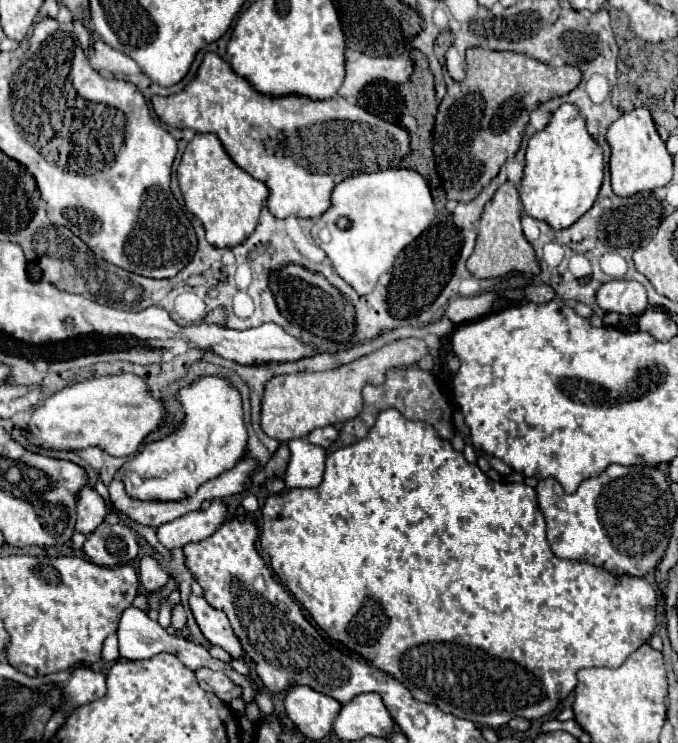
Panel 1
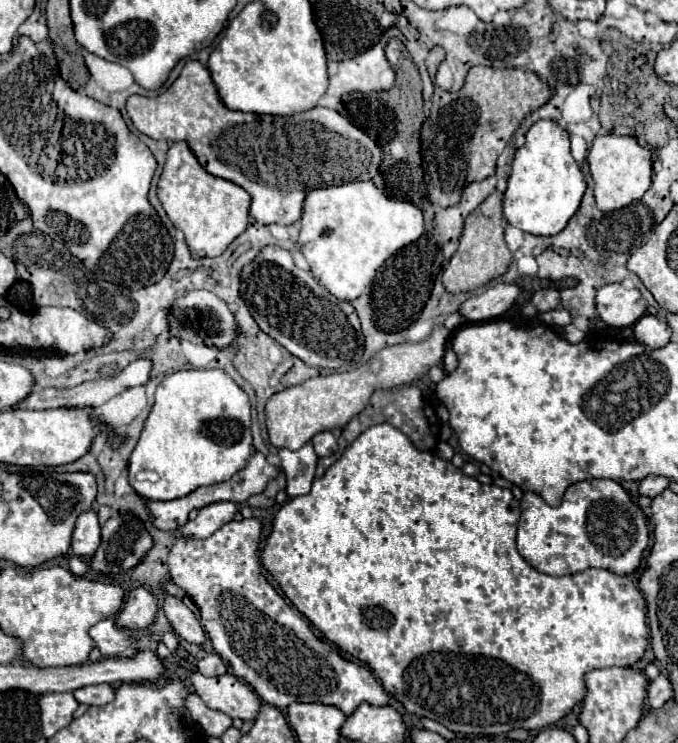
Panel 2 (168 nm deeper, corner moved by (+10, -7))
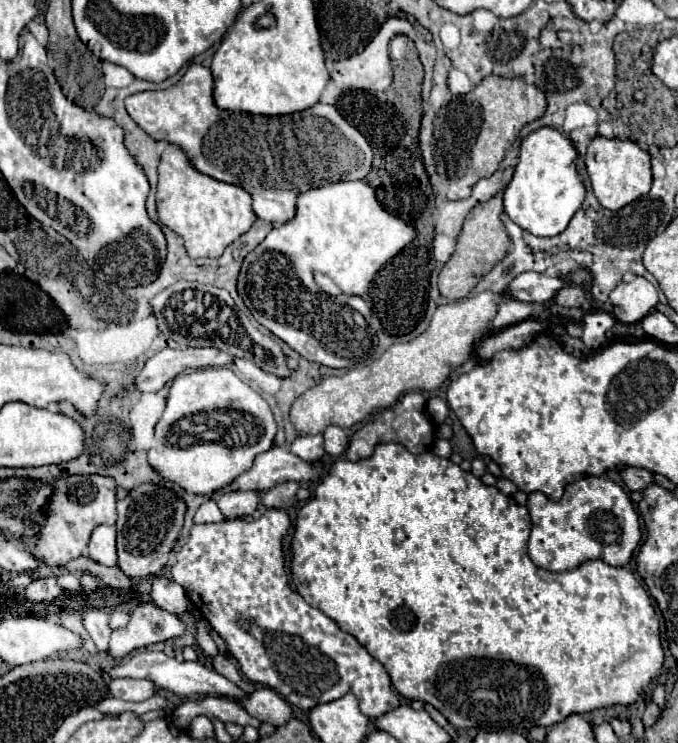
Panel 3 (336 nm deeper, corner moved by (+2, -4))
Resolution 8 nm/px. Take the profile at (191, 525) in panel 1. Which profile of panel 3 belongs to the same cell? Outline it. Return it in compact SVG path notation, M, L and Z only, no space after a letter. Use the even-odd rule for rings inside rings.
M235 490L219 494L219 508L227 520L251 516L257 510L261 494L257 490Z

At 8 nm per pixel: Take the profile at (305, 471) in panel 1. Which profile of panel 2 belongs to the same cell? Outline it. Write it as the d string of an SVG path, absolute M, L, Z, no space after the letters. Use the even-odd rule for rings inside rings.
M305 443L297 451L281 449L279 457L281 457L281 469L287 477L287 487L285 487L287 495L297 497L309 493L317 469L317 455L313 451L313 445Z

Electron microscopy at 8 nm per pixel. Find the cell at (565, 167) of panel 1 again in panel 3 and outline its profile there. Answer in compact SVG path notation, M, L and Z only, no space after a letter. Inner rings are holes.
M547 126L531 132L521 142L519 164L505 190L503 206L507 216L533 236L561 234L585 198L585 186L575 170L575 158L577 152L567 134Z

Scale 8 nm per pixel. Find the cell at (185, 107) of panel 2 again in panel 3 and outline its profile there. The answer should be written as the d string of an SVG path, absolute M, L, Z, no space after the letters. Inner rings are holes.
M189 64L187 72L183 78L165 88L165 90L153 90L153 92L137 92L125 98L125 108L129 116L155 140L165 140L169 144L179 146L187 158L189 164L199 170L201 174L207 174L219 182L235 184L247 190L253 198L253 212L257 218L271 222L271 224L285 224L295 216L295 200L301 192L327 186L333 182L341 180L363 180L369 170L371 170L371 160L373 152L363 134L347 124L343 116L337 112L335 106L325 106L325 104L315 104L301 114L287 114L287 116L277 116L269 120L269 132L267 140L261 130L253 126L253 116L247 112L229 112L229 110L219 110L213 102L213 76L211 70L201 66L201 64ZM275 162L283 170L283 182L277 182L277 172L275 172Z

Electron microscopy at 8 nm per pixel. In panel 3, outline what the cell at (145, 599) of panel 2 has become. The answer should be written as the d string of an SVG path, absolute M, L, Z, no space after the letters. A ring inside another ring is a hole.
M153 602L139 604L131 612L129 624L111 634L107 654L115 660L121 660L137 648L177 638L183 632L185 624L179 616L157 608Z

